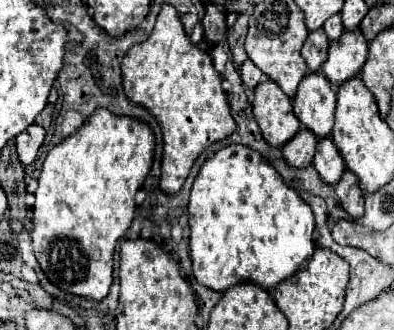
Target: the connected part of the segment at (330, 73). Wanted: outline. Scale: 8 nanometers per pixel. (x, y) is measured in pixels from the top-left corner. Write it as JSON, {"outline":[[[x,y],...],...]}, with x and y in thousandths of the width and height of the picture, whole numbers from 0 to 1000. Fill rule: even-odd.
{"outline":[[[876,94],[865,118],[835,130],[835,173],[820,191],[820,227],[840,258],[865,258],[916,221],[931,179],[931,118],[916,94]]]}

